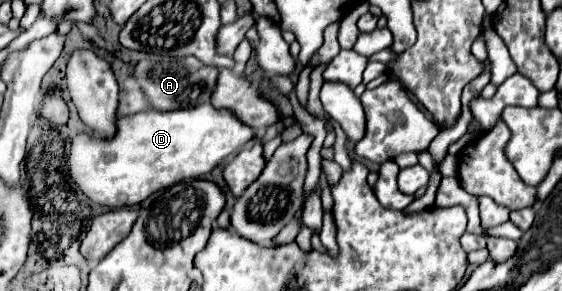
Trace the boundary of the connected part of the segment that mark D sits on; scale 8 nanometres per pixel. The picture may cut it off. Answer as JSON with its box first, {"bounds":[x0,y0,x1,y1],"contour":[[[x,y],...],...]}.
{"bounds":[65,102,255,208],"contour":[[[209,102],[199,104],[195,108],[183,108],[171,112],[159,112],[159,110],[137,112],[135,116],[117,118],[115,128],[117,132],[113,138],[93,138],[85,132],[77,134],[71,140],[69,152],[65,156],[65,172],[71,184],[79,192],[83,192],[91,202],[109,208],[123,208],[123,206],[131,208],[157,190],[169,188],[181,180],[193,180],[205,176],[231,152],[247,146],[249,140],[255,136],[253,128],[245,126],[227,110],[215,110]]]}

